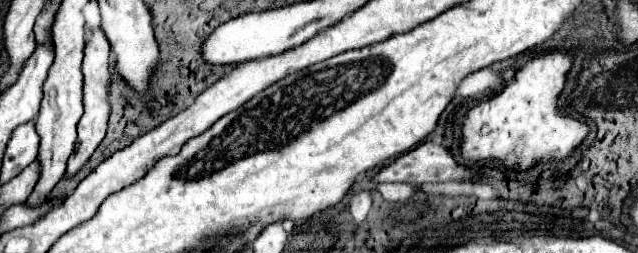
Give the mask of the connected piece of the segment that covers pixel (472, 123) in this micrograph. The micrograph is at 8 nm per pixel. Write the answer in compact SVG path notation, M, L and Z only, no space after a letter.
M561 52L527 60L527 64L517 70L513 84L467 112L463 120L463 156L473 162L497 158L507 170L527 170L535 162L567 158L589 132L587 124L557 112L557 96L565 86L569 68L571 56Z

